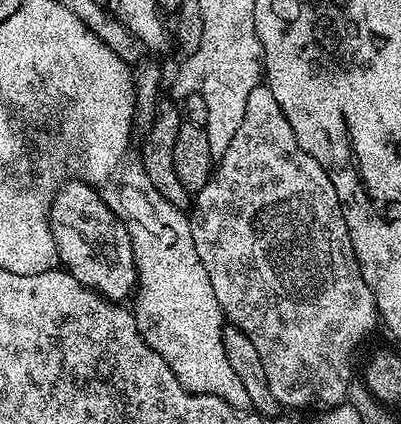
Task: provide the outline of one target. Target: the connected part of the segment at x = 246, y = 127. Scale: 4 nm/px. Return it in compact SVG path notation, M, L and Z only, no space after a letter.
M258 84L251 92L251 96L247 96L247 112L243 112L243 124L239 124L239 132L235 132L235 140L231 140L231 144L227 144L227 152L223 152L223 156L216 163L215 169L209 175L209 183L201 190L196 191L195 201L191 206L191 213L189 214L189 227L191 228L191 240L195 240L195 252L199 252L199 260L203 260L203 268L207 268L207 276L211 280L211 288L215 288L215 300L221 305L221 313L232 325L235 325L247 338L255 344L255 349L259 352L259 357L263 362L263 369L267 374L267 382L271 386L272 395L275 396L282 407L287 406L305 406L308 402L313 402L316 398L325 398L330 394L331 397L337 398L333 400L341 400L345 393L349 390L349 381L353 378L353 353L360 348L365 342L365 337L373 330L373 325L378 325L379 315L377 312L377 305L373 299L371 288L363 280L361 269L357 263L355 252L351 248L351 236L349 229L345 223L345 217L341 211L341 201L335 192L335 184L331 184L329 173L321 167L316 160L307 152L303 152L303 148L299 148L299 140L295 140L295 132L291 128L291 124L287 120L287 116L283 112L283 108L279 108L279 100L275 100L275 96L270 92L268 85Z

